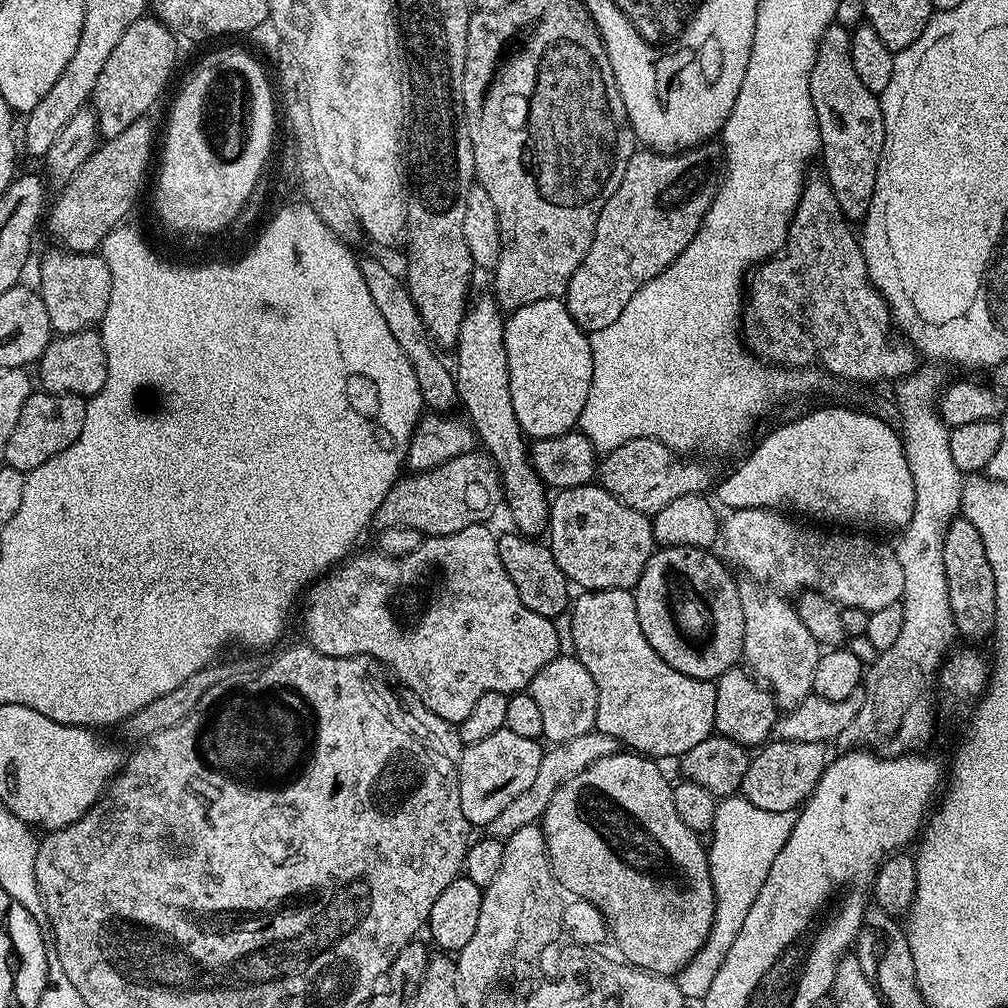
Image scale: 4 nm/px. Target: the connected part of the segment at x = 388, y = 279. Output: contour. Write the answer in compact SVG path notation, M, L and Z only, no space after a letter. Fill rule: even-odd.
M368 256L359 261L362 278L366 282L366 290L370 290L370 298L374 298L374 306L382 313L390 334L394 334L394 342L402 346L410 366L414 370L414 378L418 378L418 390L424 399L424 408L436 414L444 414L455 409L458 404L456 394L456 378L451 367L448 368L440 361L441 353L434 347L428 334L428 328L422 322L418 310L414 306L408 285L400 280L380 260ZM433 348L433 349L432 349ZM436 352L437 353L436 353ZM453 407L453 408L452 408Z

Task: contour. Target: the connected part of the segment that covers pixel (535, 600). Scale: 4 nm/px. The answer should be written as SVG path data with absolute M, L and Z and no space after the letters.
M515 530L500 532L496 545L498 558L502 558L502 566L506 566L506 574L510 574L510 582L514 582L514 590L518 590L518 598L534 614L542 614L549 618L557 618L569 611L570 595L568 588L570 582L562 574L558 562L554 562L554 554L547 543L539 539L525 536Z

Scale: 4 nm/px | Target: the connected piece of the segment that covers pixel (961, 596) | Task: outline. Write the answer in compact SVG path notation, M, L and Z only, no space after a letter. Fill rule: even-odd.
M963 518L953 519L948 529L946 530L946 536L942 542L942 566L946 566L946 586L948 587L948 593L950 594L950 610L952 611L952 621L956 623L956 631L962 637L965 636L965 641L976 642L972 640L984 640L993 635L996 627L996 591L994 590L994 570L990 570L990 558L986 558L986 550L982 546L982 536L978 534L978 530L974 530L974 526L970 526L970 522Z

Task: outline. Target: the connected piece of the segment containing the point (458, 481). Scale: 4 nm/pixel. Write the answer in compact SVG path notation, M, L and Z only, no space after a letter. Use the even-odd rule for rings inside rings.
M473 450L458 458L450 458L450 462L442 462L437 468L401 475L390 494L382 498L382 506L378 506L374 524L380 530L390 526L410 526L423 532L425 537L449 536L458 530L466 530L466 526L485 523L489 519L487 516L495 510L496 503L501 503L501 500L502 485L496 463L483 451Z

